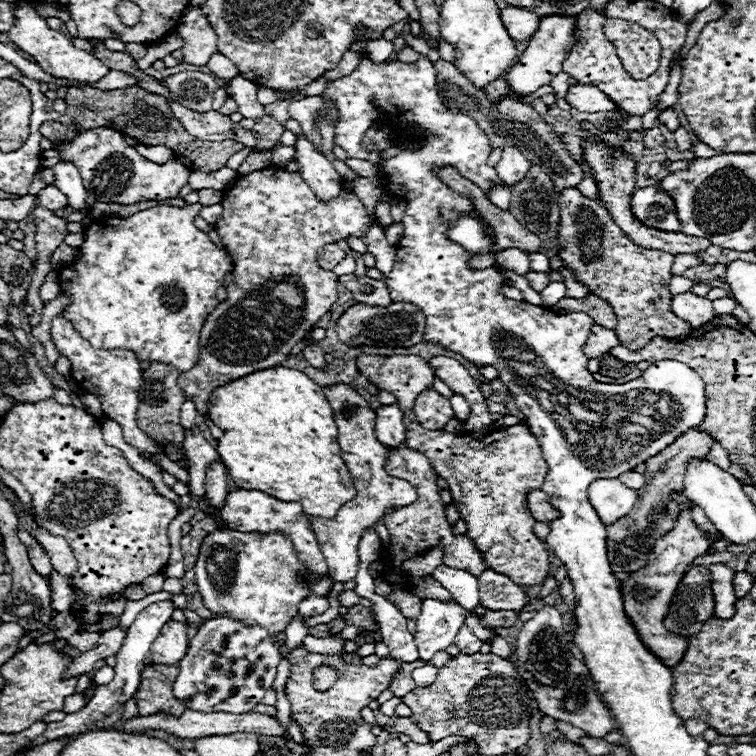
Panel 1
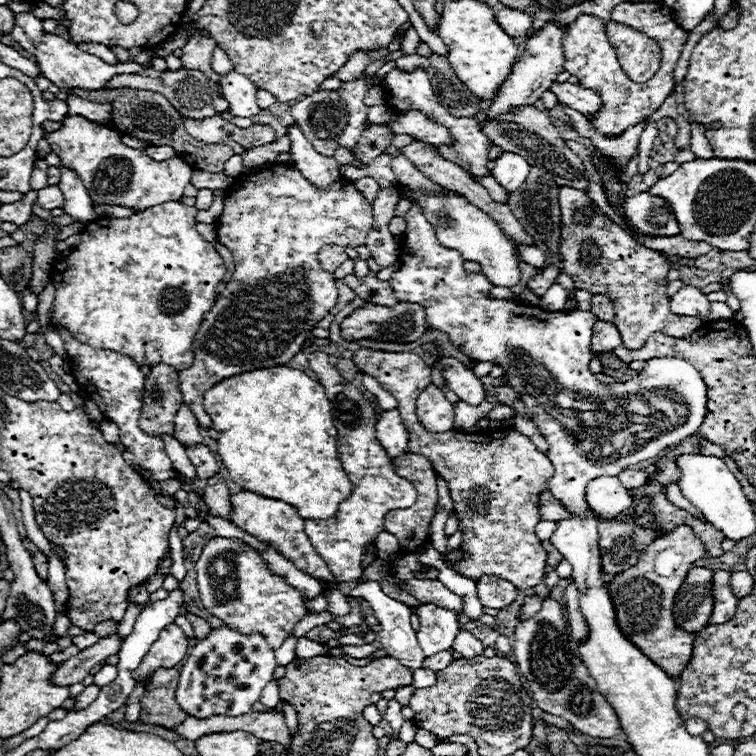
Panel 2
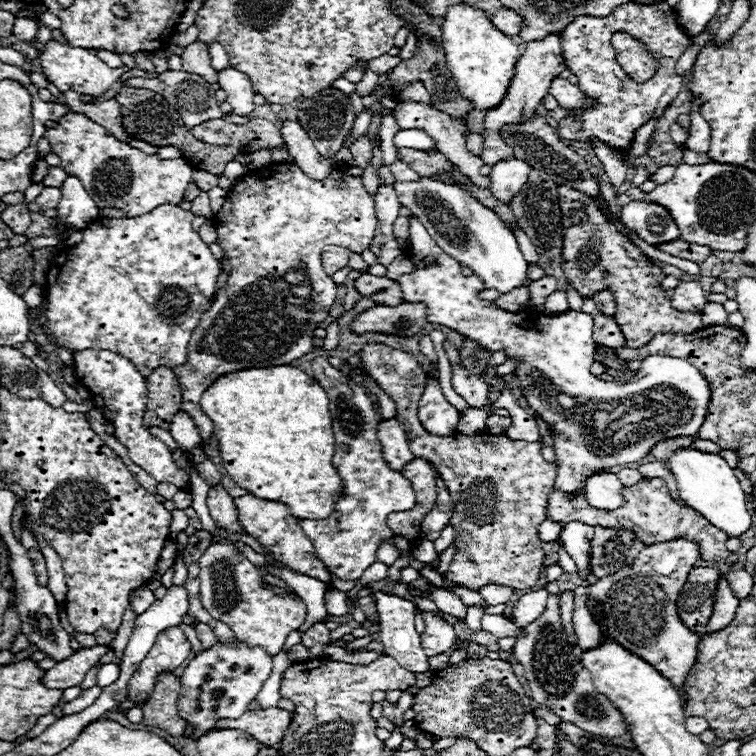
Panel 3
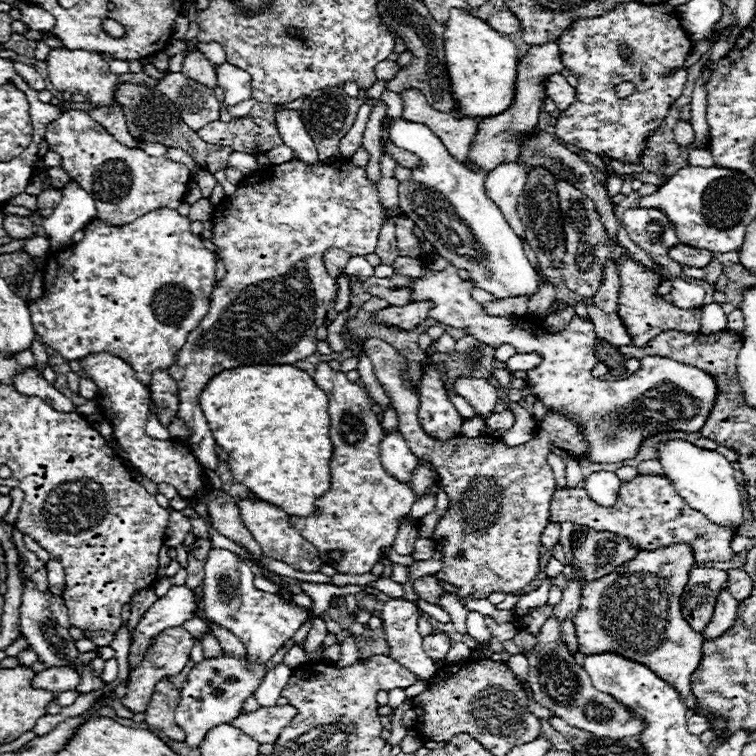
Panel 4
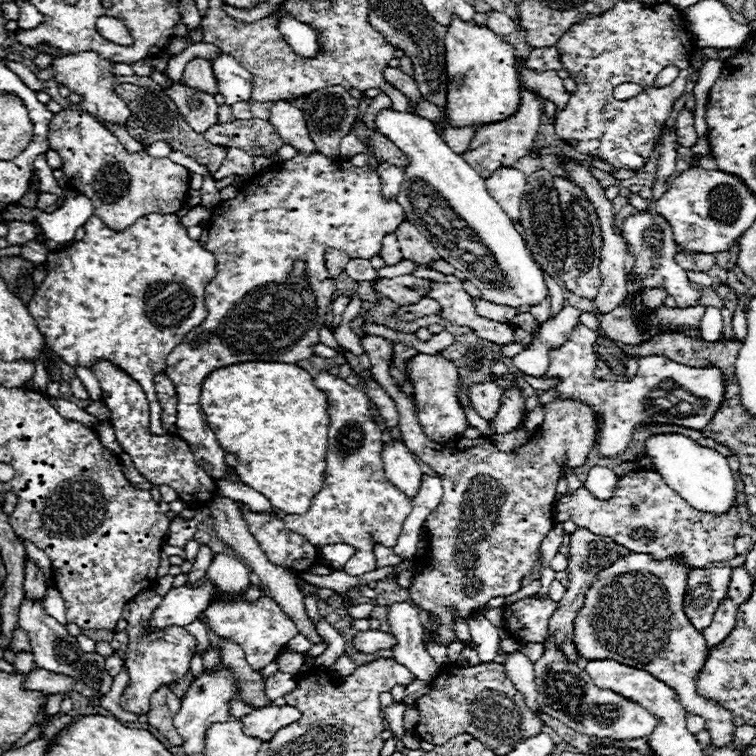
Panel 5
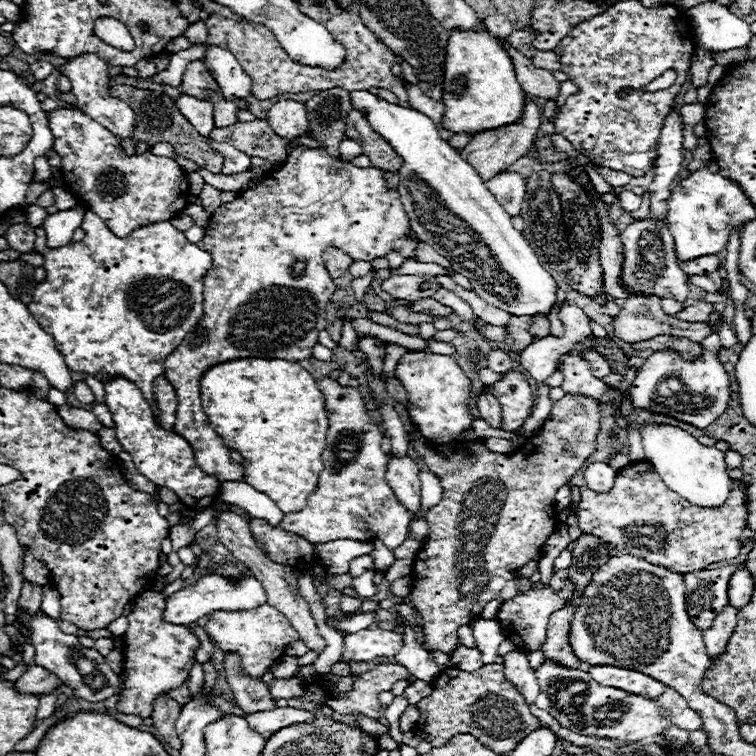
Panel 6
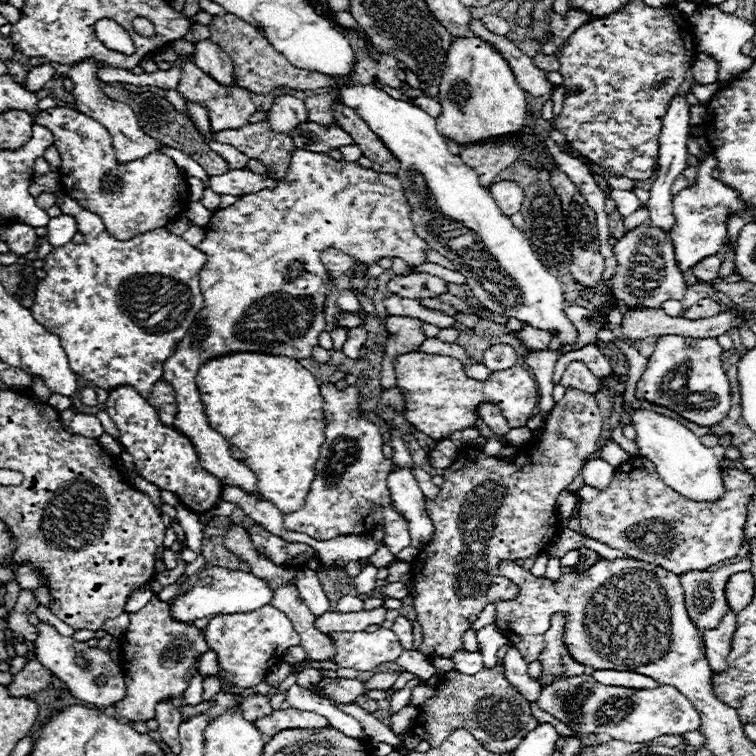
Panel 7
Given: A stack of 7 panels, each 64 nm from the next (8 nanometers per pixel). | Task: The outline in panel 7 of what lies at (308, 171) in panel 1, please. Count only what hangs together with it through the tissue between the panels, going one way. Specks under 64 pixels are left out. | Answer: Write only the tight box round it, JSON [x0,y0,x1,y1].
[268,94,306,134]

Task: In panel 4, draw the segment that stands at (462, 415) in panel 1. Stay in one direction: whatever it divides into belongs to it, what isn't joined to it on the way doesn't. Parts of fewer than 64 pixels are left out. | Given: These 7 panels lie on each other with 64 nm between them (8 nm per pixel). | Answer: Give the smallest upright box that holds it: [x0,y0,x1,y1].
[462,416,486,438]

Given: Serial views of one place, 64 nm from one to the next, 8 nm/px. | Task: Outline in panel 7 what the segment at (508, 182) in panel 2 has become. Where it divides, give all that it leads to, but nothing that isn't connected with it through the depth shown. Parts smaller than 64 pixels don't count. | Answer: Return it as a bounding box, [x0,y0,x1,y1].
[490,182,524,216]

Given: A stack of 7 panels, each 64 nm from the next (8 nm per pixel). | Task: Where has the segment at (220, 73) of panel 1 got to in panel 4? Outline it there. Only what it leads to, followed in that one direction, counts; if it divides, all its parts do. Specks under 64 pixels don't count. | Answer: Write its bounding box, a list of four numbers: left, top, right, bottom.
[194,42,226,66]

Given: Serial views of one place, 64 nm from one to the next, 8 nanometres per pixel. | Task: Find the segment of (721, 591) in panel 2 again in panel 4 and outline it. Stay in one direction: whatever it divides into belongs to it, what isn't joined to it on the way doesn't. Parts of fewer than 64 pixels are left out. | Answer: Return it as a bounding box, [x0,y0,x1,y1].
[704,588,738,640]

